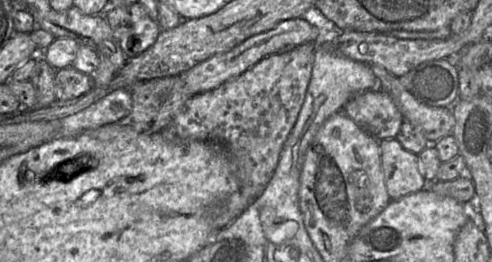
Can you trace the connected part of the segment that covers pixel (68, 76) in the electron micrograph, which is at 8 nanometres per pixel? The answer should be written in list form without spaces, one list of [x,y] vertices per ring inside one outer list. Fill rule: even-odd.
[[[71,66],[56,71],[55,98],[58,101],[79,98],[93,88],[92,77],[81,73]]]

